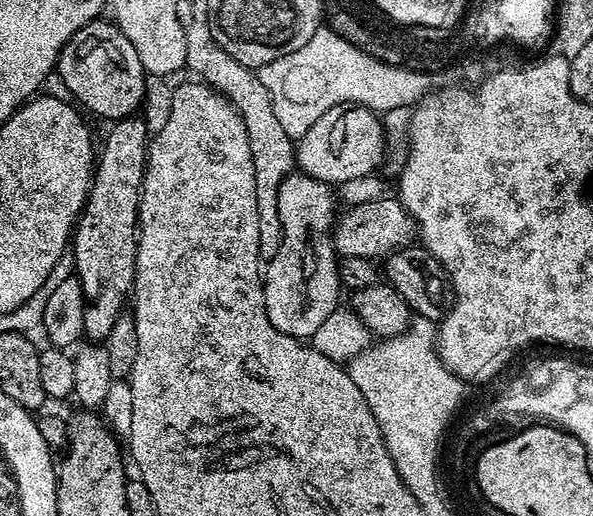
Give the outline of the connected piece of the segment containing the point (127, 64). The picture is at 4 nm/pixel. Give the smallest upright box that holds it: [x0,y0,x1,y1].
[56,22,147,121]

